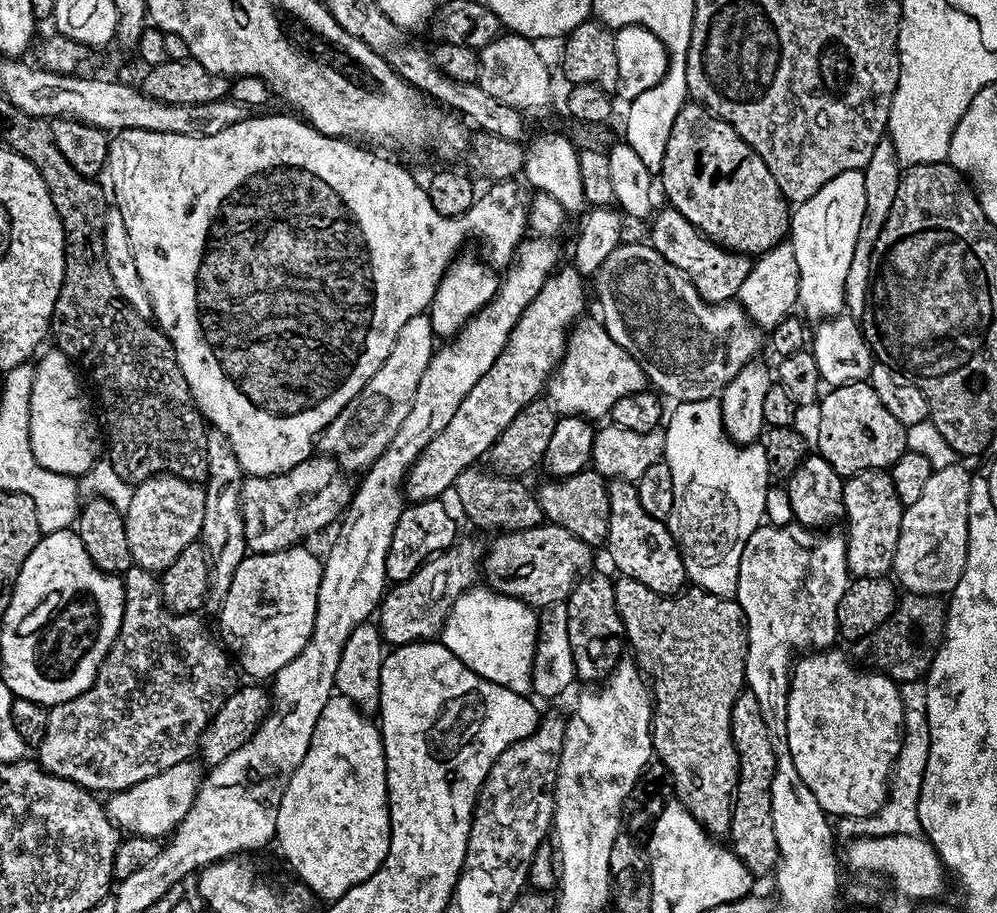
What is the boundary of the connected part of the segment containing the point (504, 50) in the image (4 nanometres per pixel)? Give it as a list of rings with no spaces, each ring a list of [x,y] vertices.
[[[501,34],[494,42],[479,49],[480,79],[479,84],[486,94],[498,98],[506,106],[514,106],[521,110],[528,108],[544,108],[552,96],[552,76],[540,57],[535,43],[527,36]]]

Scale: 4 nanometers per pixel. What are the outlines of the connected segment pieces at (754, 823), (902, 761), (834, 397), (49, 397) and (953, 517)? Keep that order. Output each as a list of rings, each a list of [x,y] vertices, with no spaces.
[[[747,690],[741,692],[734,702],[732,711],[732,741],[740,763],[740,777],[736,787],[736,801],[732,803],[732,821],[727,839],[732,853],[744,863],[753,877],[760,878],[773,871],[778,854],[778,838],[774,838],[772,811],[770,810],[770,790],[776,769],[774,746],[766,730],[766,718],[758,707],[758,698]]]
[[[908,682],[900,688],[904,703],[904,739],[900,741],[900,753],[896,767],[892,769],[888,798],[875,816],[863,816],[860,820],[841,819],[838,832],[844,838],[862,836],[914,836],[920,832],[918,822],[918,794],[922,790],[922,778],[926,774],[926,758],[930,754],[930,730],[926,718],[926,690],[920,682]]]
[[[871,383],[843,384],[825,391],[819,408],[824,420],[816,424],[816,444],[820,447],[817,449],[841,477],[847,478],[855,472],[891,469],[892,463],[906,450],[904,425],[882,406]]]
[[[51,351],[44,357],[41,355],[34,364],[36,373],[30,398],[30,450],[34,450],[34,458],[38,458],[46,470],[79,478],[101,459],[102,424],[94,411],[93,401],[84,397],[84,388],[80,385],[81,373],[74,367],[73,361],[64,352]]]
[[[957,462],[935,469],[926,481],[918,502],[904,509],[892,572],[905,593],[917,592],[923,596],[939,597],[951,594],[954,586],[958,586],[958,578],[962,578],[962,570],[966,570],[968,499],[973,473],[967,472],[962,464]]]

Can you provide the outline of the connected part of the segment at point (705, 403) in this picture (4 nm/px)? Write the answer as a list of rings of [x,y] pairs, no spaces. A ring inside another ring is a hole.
[[[719,399],[685,400],[673,408],[676,409],[673,412],[671,409],[663,429],[662,459],[670,466],[670,478],[674,478],[674,506],[670,506],[666,521],[668,530],[684,559],[687,579],[695,587],[704,588],[714,596],[731,597],[738,586],[738,566],[742,550],[750,534],[754,534],[754,530],[761,527],[764,520],[766,494],[770,487],[766,450],[760,442],[741,446],[728,439]]]

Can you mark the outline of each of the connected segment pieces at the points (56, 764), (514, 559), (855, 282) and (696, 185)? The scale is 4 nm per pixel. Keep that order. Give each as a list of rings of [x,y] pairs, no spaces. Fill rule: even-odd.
[[[133,566],[122,573],[122,579],[122,622],[95,682],[73,700],[48,708],[46,738],[42,738],[38,746],[41,768],[87,788],[93,794],[120,792],[189,759],[197,751],[200,735],[208,723],[238,687],[237,669],[229,653],[215,639],[212,641],[208,637],[203,622],[199,620],[201,617],[196,614],[183,616],[164,607],[157,573]],[[76,748],[84,755],[85,762],[96,768],[76,768]]]
[[[543,522],[532,529],[505,531],[497,540],[487,545],[482,561],[482,580],[494,592],[513,596],[529,604],[534,610],[549,608],[551,604],[563,604],[581,575],[593,567],[593,545],[582,542],[570,530]]]
[[[885,138],[878,142],[878,146],[874,146],[874,154],[870,154],[870,162],[862,171],[866,182],[866,214],[858,230],[858,242],[854,242],[854,258],[850,258],[850,270],[846,270],[844,291],[845,309],[856,318],[864,315],[864,307],[868,301],[868,283],[872,280],[874,242],[878,242],[878,234],[882,234],[886,218],[890,218],[890,206],[894,206],[894,194],[898,194],[898,182],[902,175],[902,165],[896,157],[891,140]]]
[[[685,103],[678,118],[674,118],[674,127],[666,141],[666,154],[662,154],[658,184],[664,187],[664,196],[668,199],[665,201],[671,208],[678,210],[686,222],[729,252],[743,252],[749,258],[756,258],[789,235],[790,205],[782,190],[778,190],[774,174],[770,174],[766,162],[762,162],[760,155],[736,133],[734,126],[715,116],[703,104]]]

